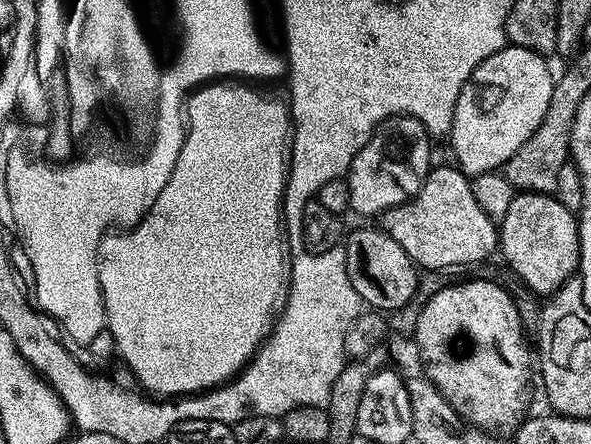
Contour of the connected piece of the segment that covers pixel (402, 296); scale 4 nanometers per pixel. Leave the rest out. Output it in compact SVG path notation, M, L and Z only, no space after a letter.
M354 229L351 233L349 230L344 237L344 248L348 279L352 279L352 287L356 287L358 297L371 310L402 309L413 299L418 289L419 266L385 229Z

